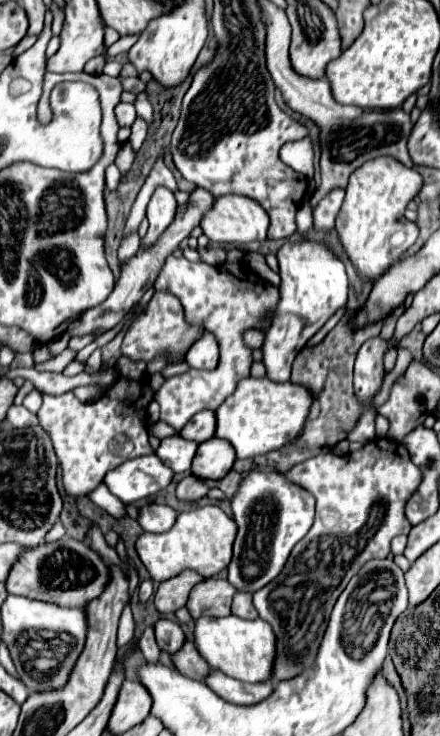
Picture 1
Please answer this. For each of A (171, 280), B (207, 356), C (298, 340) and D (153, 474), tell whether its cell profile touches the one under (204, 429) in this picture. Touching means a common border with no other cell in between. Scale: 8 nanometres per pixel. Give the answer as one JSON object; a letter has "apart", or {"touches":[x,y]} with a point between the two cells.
{"A":{"touches":[195,414]},"B":"apart","C":"apart","D":"apart"}

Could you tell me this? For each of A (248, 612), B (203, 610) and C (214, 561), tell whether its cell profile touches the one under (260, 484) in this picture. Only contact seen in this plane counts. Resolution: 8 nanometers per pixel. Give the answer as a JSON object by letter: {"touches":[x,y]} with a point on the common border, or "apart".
{"A":{"touches":[244,592]},"B":{"touches":[230,585]},"C":{"touches":[233,541]}}

